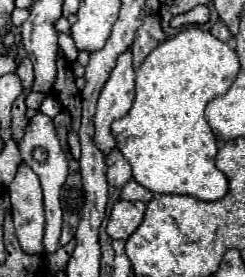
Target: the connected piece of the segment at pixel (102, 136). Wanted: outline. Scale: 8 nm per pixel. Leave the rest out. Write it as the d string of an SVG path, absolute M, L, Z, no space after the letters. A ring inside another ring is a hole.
M130 50L120 54L116 60L116 68L110 72L108 82L104 84L96 114L94 114L94 146L108 156L110 150L116 146L114 136L110 134L110 124L116 118L122 118L128 114L134 102L134 68L132 68L132 54Z

